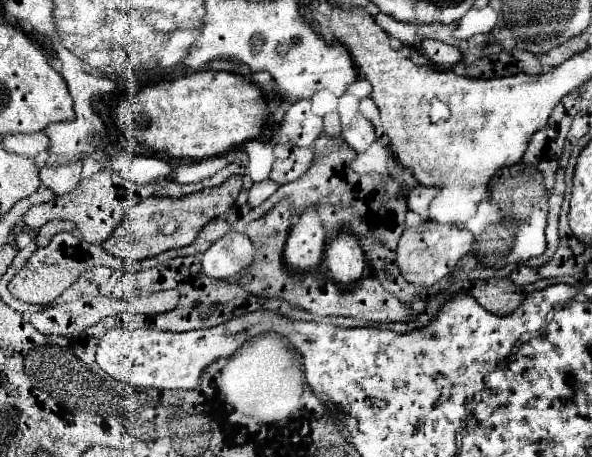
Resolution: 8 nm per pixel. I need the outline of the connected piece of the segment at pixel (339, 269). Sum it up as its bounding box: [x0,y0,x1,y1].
[326,233,366,285]

